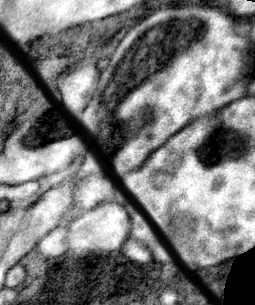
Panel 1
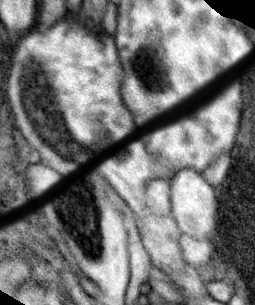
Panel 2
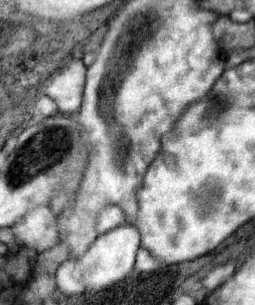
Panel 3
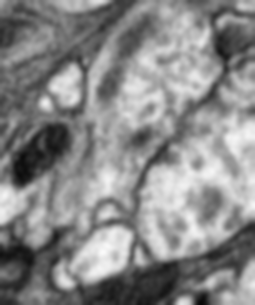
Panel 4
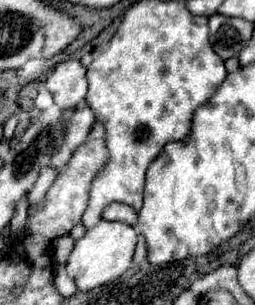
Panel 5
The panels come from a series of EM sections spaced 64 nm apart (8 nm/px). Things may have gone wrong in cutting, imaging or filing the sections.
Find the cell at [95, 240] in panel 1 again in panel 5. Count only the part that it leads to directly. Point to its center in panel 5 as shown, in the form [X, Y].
[104, 253]

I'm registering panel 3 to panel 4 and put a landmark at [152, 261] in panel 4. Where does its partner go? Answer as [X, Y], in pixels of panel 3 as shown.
[155, 263]

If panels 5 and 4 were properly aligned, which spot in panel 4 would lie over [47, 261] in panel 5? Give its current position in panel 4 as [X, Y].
[47, 258]

